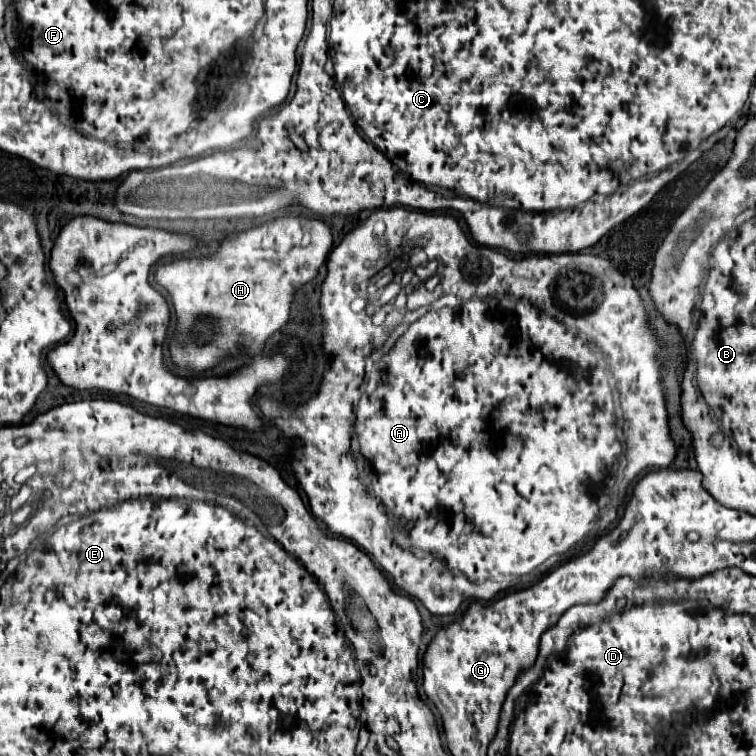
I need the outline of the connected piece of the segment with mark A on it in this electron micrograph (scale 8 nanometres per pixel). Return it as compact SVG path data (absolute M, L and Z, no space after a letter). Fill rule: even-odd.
M392 207L392 208L390 208L390 209L377 209L377 210L375 210L375 213L373 213L373 215L371 215L371 217L369 217L369 219L367 219L367 221L365 221L365 223L363 223L363 225L359 225L359 227L357 227L357 229L353 229L353 231L351 231L351 233L349 233L349 235L345 235L345 239L343 239L343 241L341 241L341 243L339 243L339 245L337 245L337 247L335 247L335 249L333 249L333 251L331 251L331 255L329 255L329 265L327 265L327 277L325 277L325 281L323 281L323 287L321 287L321 313L323 313L323 319L325 319L325 325L327 325L327 327L325 327L325 331L323 331L323 347L325 347L325 351L327 351L327 353L329 353L329 355L333 355L333 363L331 363L331 367L329 367L329 369L327 369L327 371L325 371L325 375L323 375L323 383L321 383L321 389L319 389L319 393L317 393L317 395L315 395L315 397L313 397L313 399L311 399L311 401L307 401L307 403L305 403L305 405L301 405L301 407L297 407L297 409L291 409L291 407L285 407L285 405L281 405L281 403L277 403L277 401L271 401L271 399L265 399L265 401L261 401L261 411L263 411L263 415L265 415L265 417L267 417L267 419L271 419L271 421L273 421L273 423L275 423L275 425L277 425L277 427L279 427L279 429L281 429L281 431L283 431L283 433L285 433L285 435L287 435L287 437L295 437L295 435L297 435L297 437L299 437L299 439L301 439L301 441L303 441L303 445L301 445L301 449L299 449L299 451L297 451L297 455L295 455L295 457L293 457L293 463L291 463L291 465L293 465L293 471L295 471L295 475L297 475L297 481L299 481L299 483L301 483L301 487L303 487L303 489L305 489L305 493L307 493L307 497L309 497L309 505L311 505L311 511L313 511L313 515L315 515L315 517L317 517L317 519L321 519L321 521L323 521L323 523L325 523L325 525L327 525L327 529L329 529L329 531L331 531L331 533L335 533L335 535L341 535L341 537L345 537L345 539L349 539L349 541L353 541L353 543L355 543L355 545L357 545L357 547L361 547L361 549L363 549L363 551L367 551L367 555L371 555L371 559L373 559L373 561L375 561L375 563L377 563L377 565L379 565L379 567L381 567L381 569L383 569L383 571L385 571L385 573L387 573L387 575L389 575L389 577L391 577L391 579L393 579L393 583L395 583L395 585L397 585L397 587L399 587L399 589L403 589L403 591L405 591L405 593L407 593L407 595L409 595L409 597L415 597L415 599L419 599L419 601L421 601L421 603L423 603L423 605L425 605L425 607L427 607L427 609L429 609L429 611L431 611L431 613L435 613L435 615L449 615L449 613L455 613L455 611L459 611L459 609L461 609L461 607L463 607L463 605L465 605L465 603L469 603L469 593L465 593L465 589L457 589L457 575L455 575L455 573L453 573L453 571L459 571L459 573L461 573L461 575L463 575L463 583L467 583L467 581L471 581L471 583L475 583L475 585L481 585L481 583L485 583L485 581L487 581L487 579L493 579L493 577L497 577L497 575L513 575L513 577L521 577L521 575L525 575L525 573L531 573L531 571L533 571L533 569L535 569L535 567L539 567L539 565L541 565L541 563L545 563L545 561L547 561L547 559L549 559L549 557L553 557L553 555L563 555L563 553L567 553L567 551L569 551L569 549L571 549L571 547L575 547L575 545L577 545L577 543L579 543L579 541L581 541L581 539L583 539L583 537L585 537L585 535L591 535L591 533L593 533L593 531L595 531L595 529L597 529L597 521L599 521L599 519L601 519L601 515L603 515L603 511L604 511L604 510L606 510L606 509L607 509L607 507L609 507L609 495L601 495L601 493L599 493L599 491L597 491L597 487L601 487L601 483L603 483L603 479L605 479L605 477L607 477L607 481L609 481L609 487L611 487L611 489L613 489L613 491L611 491L611 495L613 495L613 501L615 501L615 503L619 503L619 505L621 505L621 504L622 504L622 503L623 503L623 502L624 502L624 501L622 501L622 500L623 500L623 499L624 499L624 498L625 498L625 497L626 497L626 495L627 495L627 493L626 493L626 492L627 492L627 489L628 489L628 487L627 487L627 488L626 488L626 487L625 487L625 484L624 484L624 478L625 478L625 477L635 477L635 475L637 475L637 473L639 473L639 471L641 471L641 469L647 469L647 467L669 467L669 465L671 465L671 461L673 461L673 457L675 457L675 445L673 445L673 441L671 441L671 435L669 435L669 425L667 425L667 409L665 409L665 399L663 399L663 389L661 389L661 373L659 373L659 367L661 367L661 365L659 365L659 353L661 353L661 343L659 343L659 341L657 341L657 339L655 339L655 337L653 337L653 333L651 333L651 329L649 329L649 327L647 327L647 315L645 315L645 309L643 309L643 305L641 305L641 299L639 299L639 293L637 293L637 291L635 291L635 287L633 287L633 281L631 281L631 279L629 279L629 277L627 277L627 275L623 275L623 273L621 273L621 271L617 271L617 269L615 269L615 267L611 267L611 265L609 265L609 263L607 263L607 261L605 261L605 259L601 259L601 257L597 257L597 255L581 255L581 253L573 253L573 255L531 255L531 257L525 257L525 259L519 259L519 261L515 261L515 259L511 259L511 257L507 257L507 255L503 255L503 253L499 253L499 251L495 251L495 249L491 249L491 247L483 247L483 245L477 245L477 243L471 243L471 241L469 241L469 239L467 239L467 235L465 235L465 233L463 233L463 229L461 229L461 227L459 227L459 223L457 223L457 221L455 221L455 219L453 219L453 217L449 217L449 215L433 215L433 213L423 213L423 211L417 211L417 210L409 210L409 209L405 209L405 207ZM413 247L421 247L421 249L425 249L425 253L427 253L427 255L429 255L429 259L433 259L433 261L437 261L437 275L439 275L439 277L441 277L441 287L443 287L443 291L445 291L445 293L455 293L455 295L459 295L459 297L461 297L461 299L465 299L465 297L473 297L473 293L477 293L477 297L487 297L487 295L489 295L489 293L513 293L513 297L511 297L511 295L495 295L495 297L487 297L487 299L485 299L485 305L483 305L483 301L481 301L481 299L477 299L477 297L475 297L475 299L469 299L469 301L465 301L465 303L461 303L461 305L459 305L459 307L455 307L455 309L451 309L451 307L445 307L445 309L441 309L441 311L433 311L433 309L431 309L431 311L429 311L429 313L427 313L427 315L423 315L423 317L421 317L421 319L419 319L419 321L415 321L415 323L413 323L413 325L411 325L411 327L409 327L409 329L407 329L407 333L403 333L403 335L401 335L401 337L399 337L399 339L397 339L397 341L395 341L395 345L393 345L393 347L391 347L391 351L389 351L389 353L387 353L387 355L383 355L383 361L381 361L381 363L379 363L379 365L375 365L375 369L373 369L373 373L371 373L371 375L369 375L369 377L367 377L367 379L365 379L365 389L363 389L363 395L361 395L361 399L359 399L359 403L357 403L357 421L355 421L355 413L353 413L353 403L355 403L355 399L357 399L357 397L359 397L359 387L361 387L361 383L363 383L363 377L365 377L365 363L361 363L361 361L365 361L365 359L367 359L367 357L369 357L369 355L371 355L371 353L373 353L373 351L375 351L375 349L377 349L377 347L378 347L378 348L379 348L379 347L381 347L381 346L382 346L382 345L383 345L383 344L384 344L384 343L385 343L385 341L386 341L386 340L387 340L387 338L388 338L388 337L385 337L385 325L382 325L382 326L381 326L381 327L377 327L377 326L376 326L376 325L373 325L373 323L371 323L371 317L369 317L369 315L367 315L367 313L365 313L365 311L361 311L361 313L353 313L353 311L351 311L351 301L353 301L353 299L355 299L355 297L357 297L357 295L359 295L359 283L361 283L361 275L375 275L375 273L377 273L377 271L379 271L379 265L385 265L385 259L395 259L395 257L397 257L397 255L395 255L395 251L405 251L405 249L413 249ZM581 283L585 283L585 299L581 299ZM565 325L571 325L571 327L575 327L575 329L579 329L579 331L581 331L581 333L585 333L585 335L587 335L587 339L589 339L589 341L591 341L591 343L593 343L593 345L591 345L591 343L585 343L585 341L583 341L583 339L581 339L581 341L577 341L577 335L575 335L575 333L573 333L573 331L569 331L569 329L567 329L567 327L565 327ZM595 345L597 345L597 347L599 347L599 349L601 349L601 353L603 353L603 355L605 355L605 357L607 357L607 365L609 365L609 371L607 371L607 367L605 367L605 363L603 363L603 359L601 359L601 353L599 353L599 351L597 351L597 347L595 347ZM623 417L625 417L625 419L627 419L627 421L629 421L629 425L631 425L631 429L623 429L623 427L624 427L624 425L627 425L627 424L625 424L625 421L624 421L624 418L623 418ZM354 424L355 424L355 433L357 433L357 437L359 437L359 441L361 441L361 455L363 455L363 457L365 457L365 459L367 459L367 463L369 463L369 467L371 467L371 473L373 473L373 475L375 475L375 477L371 477L371 485L369 485L369 487L371 487L371 489L369 489L369 491L371 491L371 493L373 493L373 495L375 495L375 497L373 497L373 495L371 495L371 493L369 493L369 491L367 491L367 487L365 487L365 485L363 485L363 483L361 483L361 481L359 481L359 469L357 469L357 465L355 465L355 459L353 459L353 455L351 455L351 440L352 440L352 437L353 437L353 435L354 435ZM619 465L621 465L621 475L615 475L615 477L613 477L613 475L611 475L611 473L615 473L615 471L617 471L617 469L619 469ZM385 513L387 513L387 517L389 517L389 519L391 519L391 523L397 523L397 527L399 527L399 531L401 531L401 533L405 533L405 535L407 535L407 541L403 541L403 547L405 547L405 549L411 549L411 551L413 551L413 553L411 553L411 551L409 551L409 553L403 553L403 551L401 551L401 545L397 545L397 543L395 543L395 535L393 535L393 529L391 529L391 525L389 525L389 519L387 519L387 521L385 521ZM437 549L439 549L439 551L441 551L441 549L443 549L443 551L445 551L445 557L443 557L443 559L447 559L447 567L449 567L449 569L445 569L445 561L443 561L443 559L441 559L441 557L439 557L439 551L437 551Z

